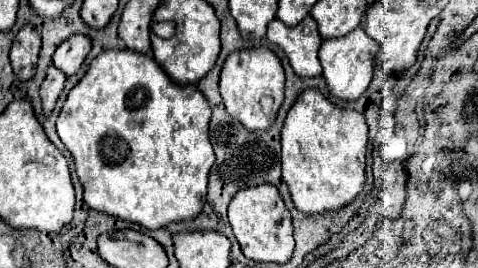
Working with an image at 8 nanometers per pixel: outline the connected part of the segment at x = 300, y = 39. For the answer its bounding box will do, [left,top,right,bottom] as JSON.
[267,17,321,77]

